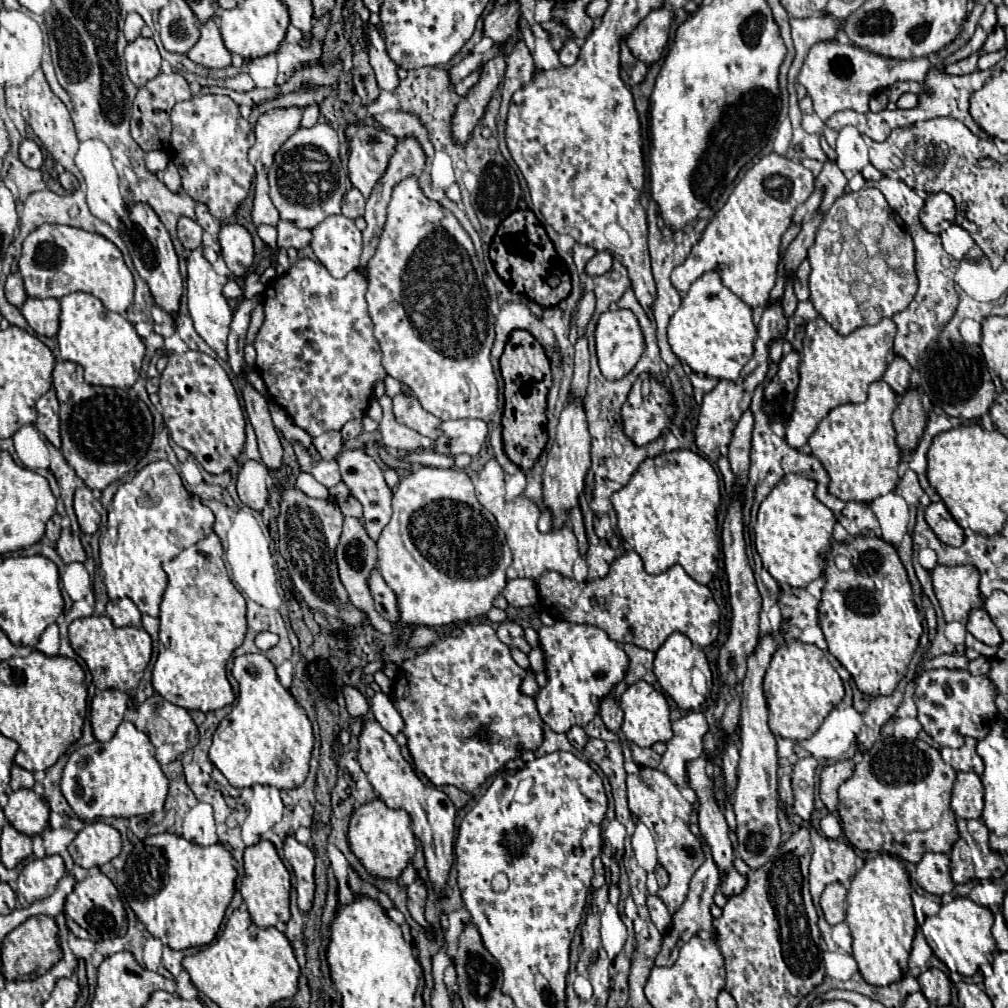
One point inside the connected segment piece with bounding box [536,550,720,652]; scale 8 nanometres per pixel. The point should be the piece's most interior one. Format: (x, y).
(633, 607)

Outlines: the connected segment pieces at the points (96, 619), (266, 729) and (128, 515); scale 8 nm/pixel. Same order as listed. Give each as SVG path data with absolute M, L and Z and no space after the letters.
M88 616L74 620L68 626L68 632L72 648L82 656L82 660L90 668L98 690L114 688L120 692L130 692L138 686L152 654L152 640L146 630L134 626L116 628L112 626L112 620L108 616Z
M262 652L238 656L232 674L240 684L238 706L216 728L210 760L234 788L254 784L268 784L280 790L298 788L306 780L314 744L312 724L306 712L280 684L274 664Z
M158 460L158 462L148 464L148 466L144 466L140 472L136 472L136 476L134 476L130 482L120 484L120 488L118 488L118 492L114 494L114 500L112 500L112 504L110 504L110 508L108 508L108 528L106 528L106 534L100 536L99 566L102 568L102 572L104 572L104 584L106 584L106 590L108 590L110 600L118 600L118 598L128 596L128 598L136 604L136 608L138 608L142 614L158 616L158 608L160 608L160 602L162 602L162 594L164 594L164 590L166 590L166 572L162 570L162 562L164 562L164 560L170 560L170 558L174 558L174 556L178 556L184 548L188 548L188 546L192 546L192 544L204 540L208 534L213 532L214 521L215 517L212 511L202 504L200 498L197 497L197 500L195 500L193 495L184 488L180 474L174 470L174 466L172 466L168 460Z

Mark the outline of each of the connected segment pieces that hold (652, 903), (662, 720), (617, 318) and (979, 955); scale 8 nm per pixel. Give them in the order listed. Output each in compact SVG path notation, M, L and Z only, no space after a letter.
M656 894L648 896L648 912L650 912L654 926L660 930L660 934L666 934L672 924L672 914L666 910L666 906L662 904L662 900Z
M638 680L632 684L622 696L620 696L620 708L624 710L624 724L622 734L626 740L638 744L638 746L652 746L654 742L668 742L672 738L670 728L670 708L662 692L658 692L654 686L650 686L644 680Z
M608 310L600 316L596 326L596 354L602 374L608 380L624 378L644 354L644 334L638 324L638 318L630 310Z
M954 898L948 904L940 906L940 912L936 916L928 916L922 924L922 932L926 936L926 942L930 944L932 952L952 970L962 976L974 976L976 970L986 964L996 950L996 940L990 932L994 924L992 912L988 908L982 908L980 904L972 902L970 898Z

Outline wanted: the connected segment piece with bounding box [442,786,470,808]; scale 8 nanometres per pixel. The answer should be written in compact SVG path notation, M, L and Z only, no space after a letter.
M444 786L442 790L446 792L446 796L450 796L450 800L454 802L456 808L462 808L466 802L470 802L470 794L466 794L466 792L462 792L462 790L454 788L454 786Z

